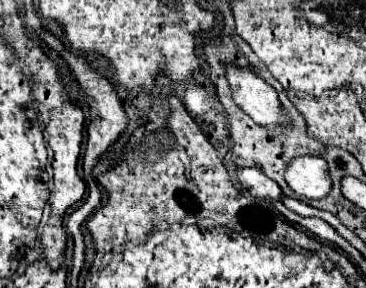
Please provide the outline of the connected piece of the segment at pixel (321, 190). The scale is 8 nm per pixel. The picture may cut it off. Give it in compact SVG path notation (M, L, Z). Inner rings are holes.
M317 156L295 158L285 170L285 180L297 196L307 200L325 198L333 186L329 178L327 162Z

